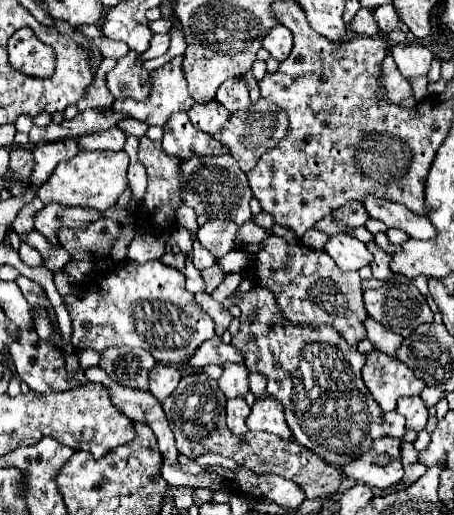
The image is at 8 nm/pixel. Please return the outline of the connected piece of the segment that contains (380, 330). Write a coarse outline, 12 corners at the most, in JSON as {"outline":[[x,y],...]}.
{"outline":[[370,316],[362,320],[366,336],[380,352],[396,354],[404,338]]}

